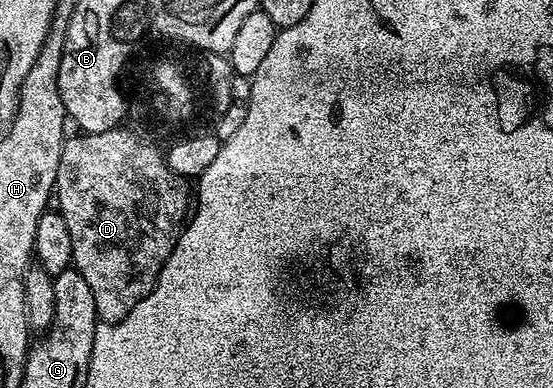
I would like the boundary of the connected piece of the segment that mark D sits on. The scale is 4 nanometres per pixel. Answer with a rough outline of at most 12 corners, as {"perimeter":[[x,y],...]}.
{"perimeter":[[118,125],[70,134],[56,206],[97,318],[153,291],[190,184]]}

